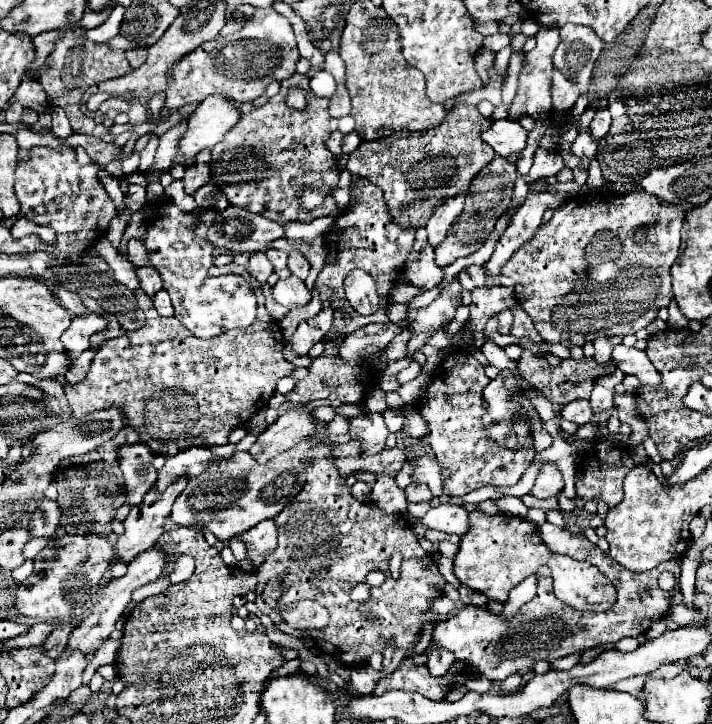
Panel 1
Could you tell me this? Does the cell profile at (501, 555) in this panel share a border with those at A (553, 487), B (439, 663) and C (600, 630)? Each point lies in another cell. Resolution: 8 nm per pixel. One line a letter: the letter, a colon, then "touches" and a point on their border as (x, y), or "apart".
A: apart
B: apart
C: touches (541, 566)

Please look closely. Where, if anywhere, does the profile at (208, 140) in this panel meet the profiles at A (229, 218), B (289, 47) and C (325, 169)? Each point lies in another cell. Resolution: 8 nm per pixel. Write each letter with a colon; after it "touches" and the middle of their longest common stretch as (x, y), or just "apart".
A: apart
B: touches (219, 94)
C: touches (227, 132)

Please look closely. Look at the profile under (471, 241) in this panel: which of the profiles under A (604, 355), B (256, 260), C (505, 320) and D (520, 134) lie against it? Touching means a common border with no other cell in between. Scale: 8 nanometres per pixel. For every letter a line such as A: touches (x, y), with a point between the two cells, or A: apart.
A: apart
B: apart
C: apart
D: touches (500, 155)

